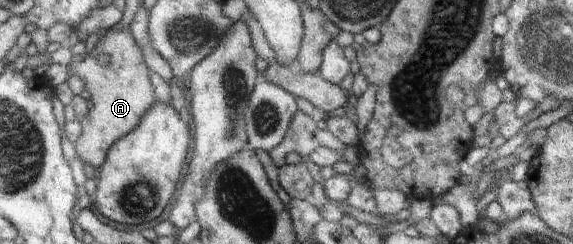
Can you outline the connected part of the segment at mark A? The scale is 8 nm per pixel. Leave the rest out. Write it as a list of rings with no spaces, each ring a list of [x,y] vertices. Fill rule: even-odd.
[[[127,29],[109,30],[89,54],[83,54],[81,62],[73,70],[83,80],[93,102],[87,115],[79,119],[83,131],[74,144],[79,158],[97,170],[107,161],[112,146],[131,134],[155,108],[153,84],[149,80],[146,63],[143,62],[141,48]]]

